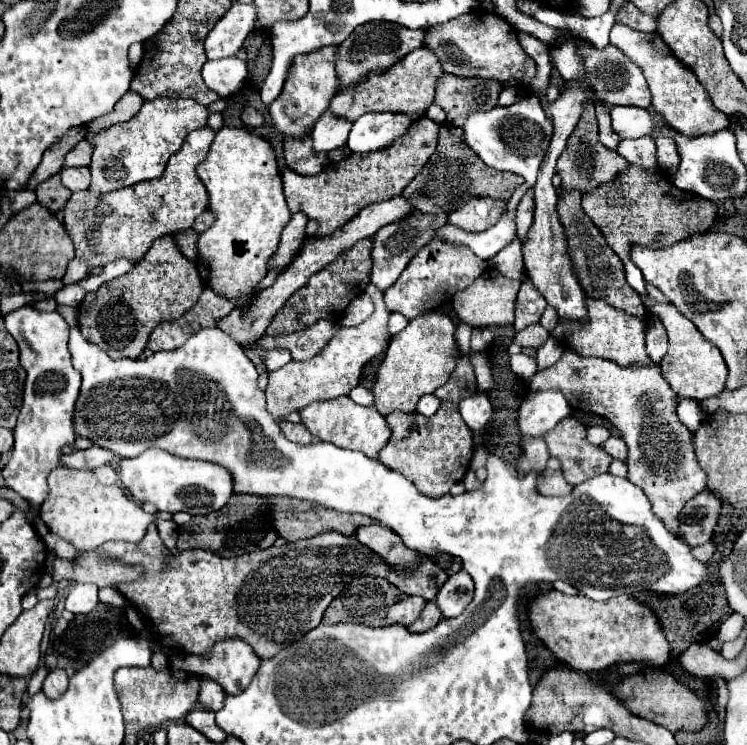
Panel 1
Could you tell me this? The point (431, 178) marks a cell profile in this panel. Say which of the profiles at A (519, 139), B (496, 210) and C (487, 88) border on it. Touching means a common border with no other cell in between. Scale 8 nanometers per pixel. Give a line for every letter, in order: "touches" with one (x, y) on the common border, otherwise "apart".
A: touches (486, 163)
B: touches (476, 197)
C: touches (453, 125)

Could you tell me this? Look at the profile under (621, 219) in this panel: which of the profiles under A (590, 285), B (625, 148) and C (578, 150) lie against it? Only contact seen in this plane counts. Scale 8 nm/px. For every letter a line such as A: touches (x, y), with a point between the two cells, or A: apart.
A: touches (599, 230)
B: touches (645, 169)
C: touches (607, 182)

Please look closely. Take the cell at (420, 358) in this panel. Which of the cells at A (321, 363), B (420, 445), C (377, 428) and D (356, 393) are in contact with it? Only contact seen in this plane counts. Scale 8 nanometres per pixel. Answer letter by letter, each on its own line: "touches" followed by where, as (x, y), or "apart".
A: touches (386, 347)
B: touches (400, 412)
C: touches (378, 411)
D: touches (373, 397)

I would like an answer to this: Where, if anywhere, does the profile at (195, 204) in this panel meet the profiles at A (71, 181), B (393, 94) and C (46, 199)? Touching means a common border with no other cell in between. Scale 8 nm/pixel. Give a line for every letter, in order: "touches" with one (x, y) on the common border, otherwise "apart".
A: touches (79, 190)
B: apart
C: touches (67, 201)

